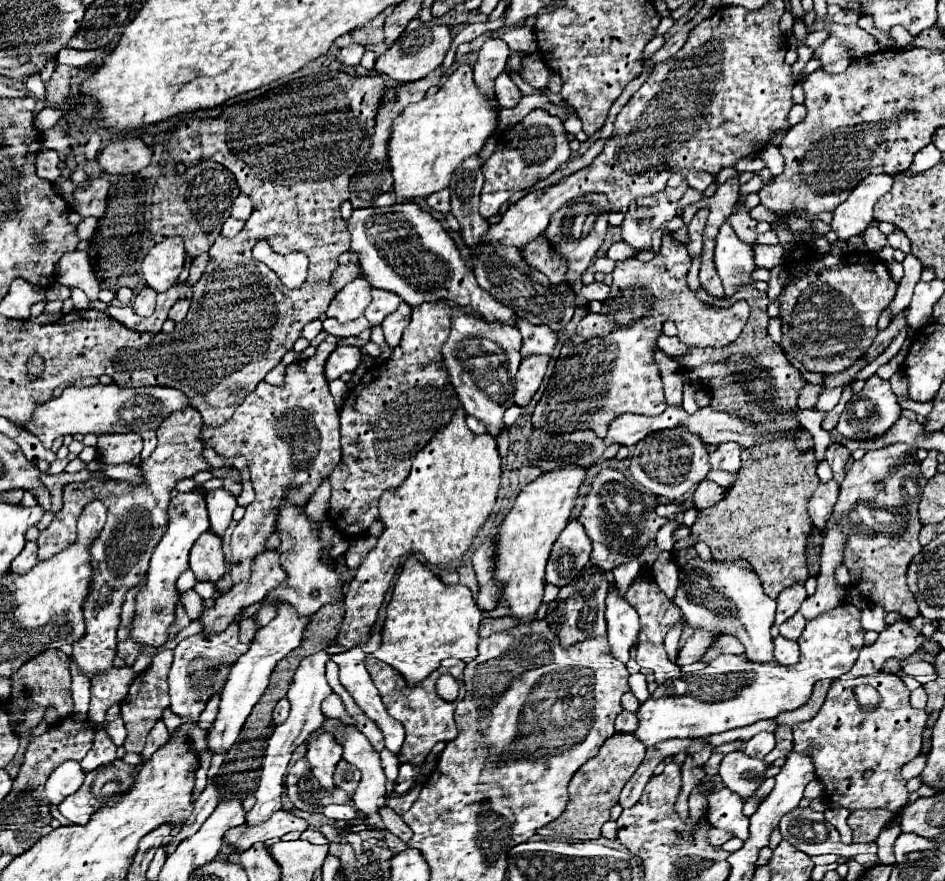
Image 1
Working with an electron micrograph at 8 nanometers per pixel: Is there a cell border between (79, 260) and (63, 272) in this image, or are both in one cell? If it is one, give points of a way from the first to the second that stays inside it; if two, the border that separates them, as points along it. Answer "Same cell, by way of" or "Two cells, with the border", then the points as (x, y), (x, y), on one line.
Same cell, by way of (62, 270)

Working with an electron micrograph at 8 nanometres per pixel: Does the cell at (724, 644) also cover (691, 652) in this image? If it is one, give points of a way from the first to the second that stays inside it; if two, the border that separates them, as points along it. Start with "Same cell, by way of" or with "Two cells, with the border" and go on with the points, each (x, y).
Two cells, with the border (699, 661), (699, 659), (706, 653), (706, 650), (711, 646), (711, 643), (713, 643), (713, 641), (719, 635)

